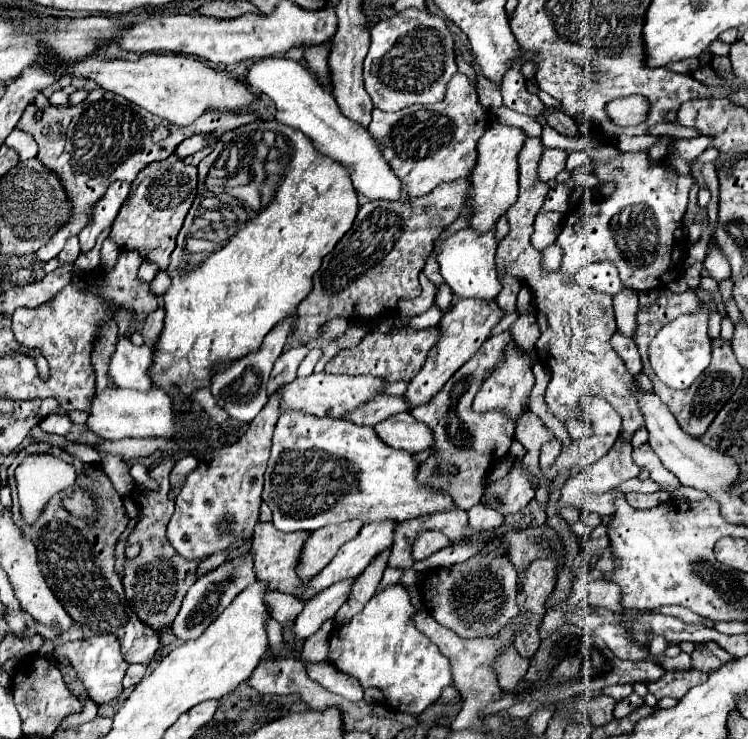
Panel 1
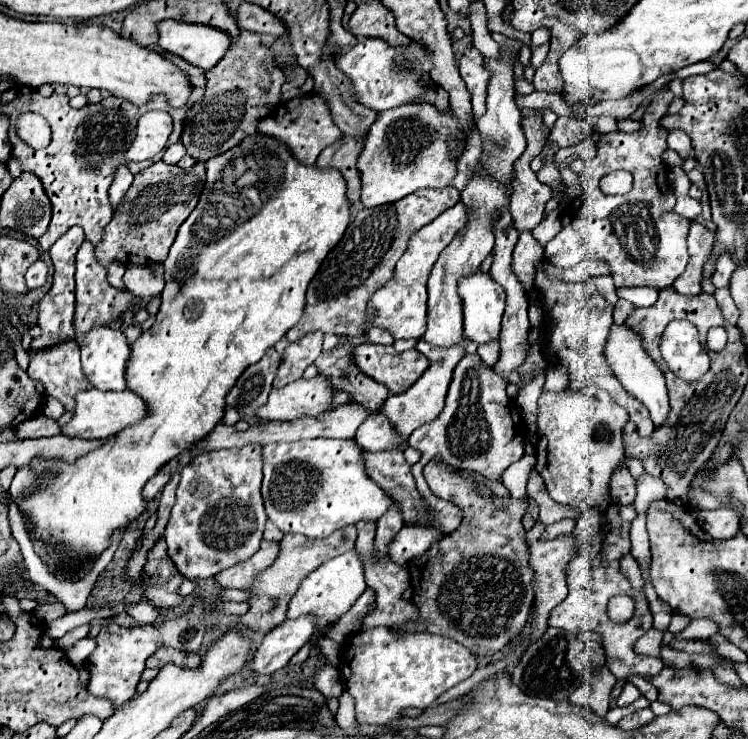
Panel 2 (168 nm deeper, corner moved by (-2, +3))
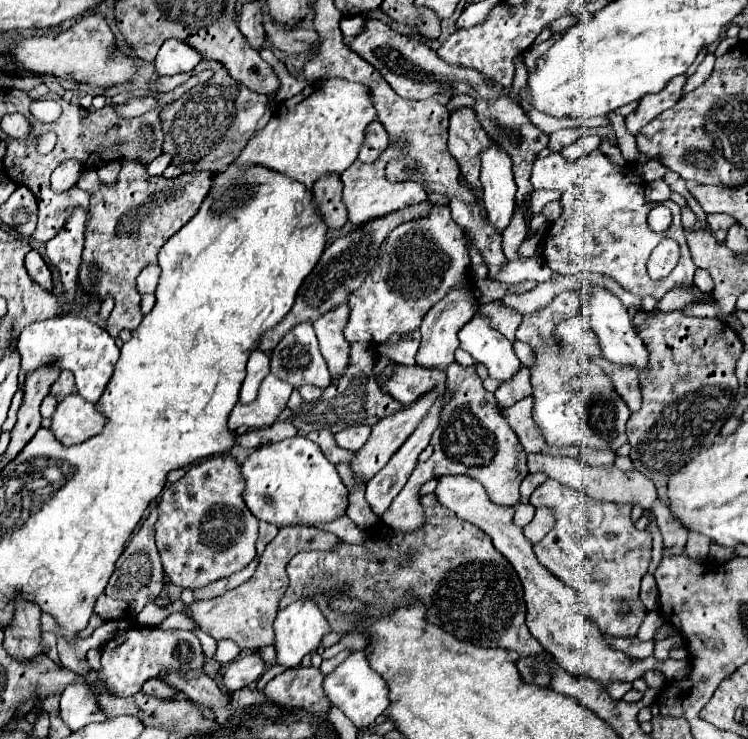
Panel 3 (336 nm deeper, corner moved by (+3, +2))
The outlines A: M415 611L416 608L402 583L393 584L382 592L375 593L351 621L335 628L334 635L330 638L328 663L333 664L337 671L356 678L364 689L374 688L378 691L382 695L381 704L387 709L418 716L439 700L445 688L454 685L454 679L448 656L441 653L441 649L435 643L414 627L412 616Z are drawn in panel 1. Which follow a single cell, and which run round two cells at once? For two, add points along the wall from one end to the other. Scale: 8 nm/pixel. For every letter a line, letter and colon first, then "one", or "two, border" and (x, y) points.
A: one

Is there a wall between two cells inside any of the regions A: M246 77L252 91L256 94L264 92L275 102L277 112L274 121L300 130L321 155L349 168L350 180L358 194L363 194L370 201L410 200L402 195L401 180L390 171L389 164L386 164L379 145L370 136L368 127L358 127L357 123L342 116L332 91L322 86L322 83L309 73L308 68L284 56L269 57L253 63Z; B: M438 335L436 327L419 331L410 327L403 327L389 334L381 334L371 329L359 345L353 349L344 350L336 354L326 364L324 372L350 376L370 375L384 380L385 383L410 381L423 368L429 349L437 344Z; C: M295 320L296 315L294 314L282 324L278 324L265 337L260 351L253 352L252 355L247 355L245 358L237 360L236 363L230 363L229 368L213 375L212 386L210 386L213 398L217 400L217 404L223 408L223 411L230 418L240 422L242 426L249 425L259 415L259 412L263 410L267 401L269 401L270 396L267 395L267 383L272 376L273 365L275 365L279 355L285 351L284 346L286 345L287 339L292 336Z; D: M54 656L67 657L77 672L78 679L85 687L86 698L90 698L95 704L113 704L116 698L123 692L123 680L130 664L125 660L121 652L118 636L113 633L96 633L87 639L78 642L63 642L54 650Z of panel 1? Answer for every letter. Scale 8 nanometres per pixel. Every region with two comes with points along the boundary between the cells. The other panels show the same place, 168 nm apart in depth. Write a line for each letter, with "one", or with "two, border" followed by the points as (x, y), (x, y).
A: one
B: one
C: one
D: one

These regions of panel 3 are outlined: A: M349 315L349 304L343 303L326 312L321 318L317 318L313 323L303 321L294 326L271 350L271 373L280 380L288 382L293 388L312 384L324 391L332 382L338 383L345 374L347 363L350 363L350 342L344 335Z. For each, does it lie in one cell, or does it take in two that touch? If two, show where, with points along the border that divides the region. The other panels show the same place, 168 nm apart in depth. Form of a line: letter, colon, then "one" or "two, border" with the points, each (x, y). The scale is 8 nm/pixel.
A: two, border (313, 323), (313, 332), (332, 381)

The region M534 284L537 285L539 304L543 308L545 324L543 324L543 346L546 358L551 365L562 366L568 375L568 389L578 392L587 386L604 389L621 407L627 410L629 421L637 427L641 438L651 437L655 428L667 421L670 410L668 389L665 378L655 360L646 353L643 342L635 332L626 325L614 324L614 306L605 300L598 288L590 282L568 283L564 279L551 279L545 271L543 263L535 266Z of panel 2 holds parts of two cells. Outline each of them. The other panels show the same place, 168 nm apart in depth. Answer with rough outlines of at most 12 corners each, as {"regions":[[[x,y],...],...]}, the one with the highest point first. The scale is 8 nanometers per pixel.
{"regions":[[[535,266],[543,346],[568,389],[604,389],[641,438],[655,428],[605,357],[614,306]],[[612,325],[605,357],[654,427],[667,421],[668,389],[640,337]]]}

